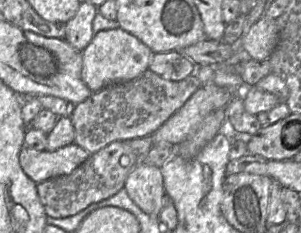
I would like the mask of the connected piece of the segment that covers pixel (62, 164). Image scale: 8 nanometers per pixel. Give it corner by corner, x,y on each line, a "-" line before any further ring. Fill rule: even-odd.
70,144
53,152
36,151
23,146
19,163
23,172
36,184
72,173
91,154
76,144

